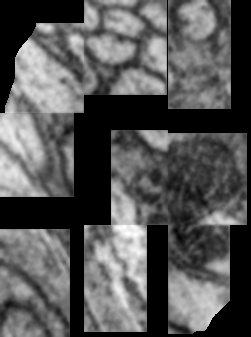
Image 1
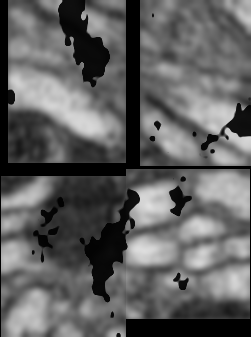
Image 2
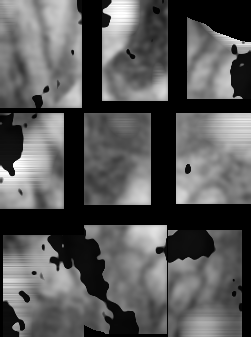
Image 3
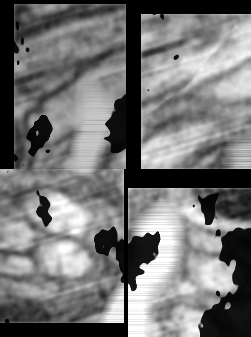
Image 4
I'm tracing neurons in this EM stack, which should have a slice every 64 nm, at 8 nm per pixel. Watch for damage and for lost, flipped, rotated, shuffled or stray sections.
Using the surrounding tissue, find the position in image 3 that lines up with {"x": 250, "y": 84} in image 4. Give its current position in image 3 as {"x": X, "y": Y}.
{"x": 60, "y": 9}

